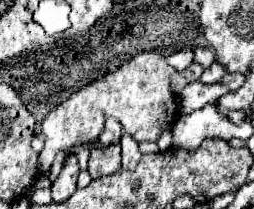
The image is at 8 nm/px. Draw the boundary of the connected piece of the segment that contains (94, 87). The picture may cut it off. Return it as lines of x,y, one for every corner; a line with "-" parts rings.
144,51
126,61
122,69
112,71
72,93
64,103
60,103
44,117
42,133
46,137
46,145
38,157
38,169
50,169
50,163
58,151
68,153
76,145
96,143
108,117
118,119
138,143
158,141
162,133
170,129
178,119
178,103
170,89
170,73
172,67
164,55
156,51

